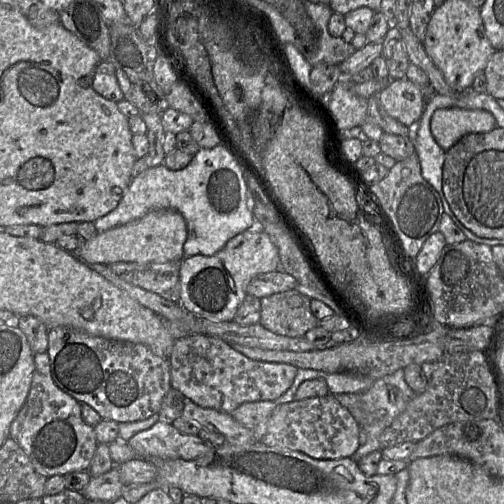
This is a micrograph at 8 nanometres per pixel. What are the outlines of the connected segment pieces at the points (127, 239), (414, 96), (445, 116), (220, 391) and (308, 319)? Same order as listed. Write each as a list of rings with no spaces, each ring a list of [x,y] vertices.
[[[157,210],[105,232],[97,232],[91,239],[83,241],[75,254],[87,264],[116,262],[150,264],[182,261],[185,258],[183,246],[187,235],[186,221],[178,211]]]
[[[406,78],[390,80],[378,93],[385,112],[413,129],[425,107],[425,92]]]
[[[438,109],[430,120],[432,136],[445,152],[468,134],[485,133],[496,127],[494,116],[485,110]]]
[[[204,334],[177,339],[168,358],[171,387],[195,404],[231,414],[245,402],[274,401],[293,384],[298,368],[253,360],[225,341]]]
[[[288,290],[261,298],[259,323],[283,336],[300,337],[317,326],[310,310],[310,299],[297,290]]]

